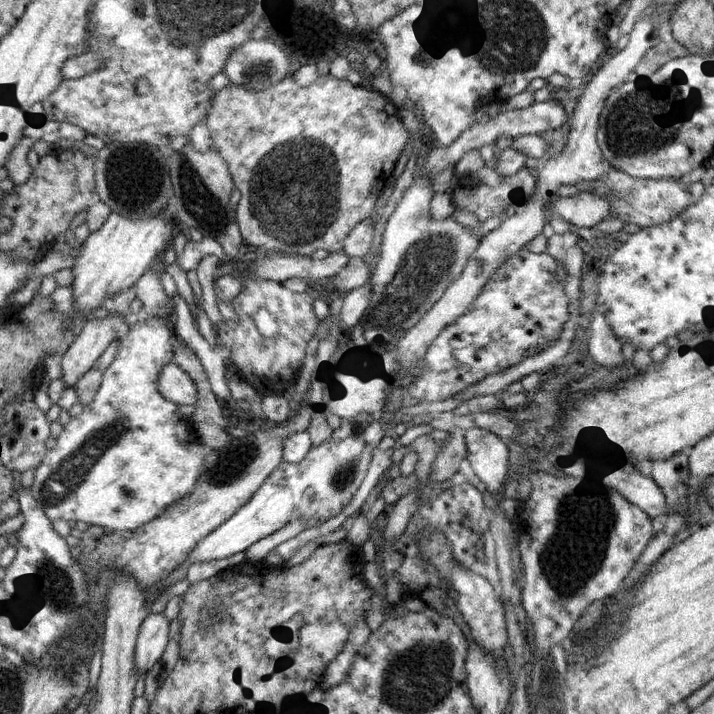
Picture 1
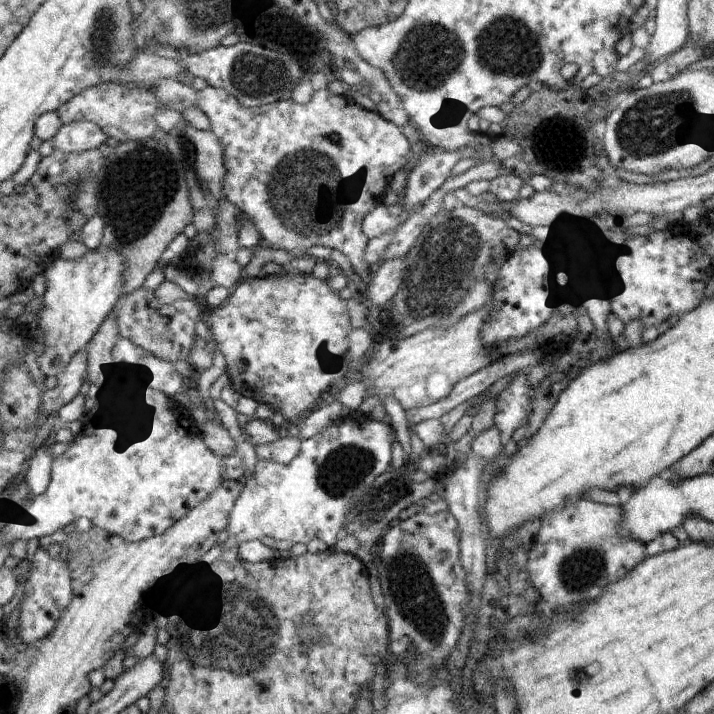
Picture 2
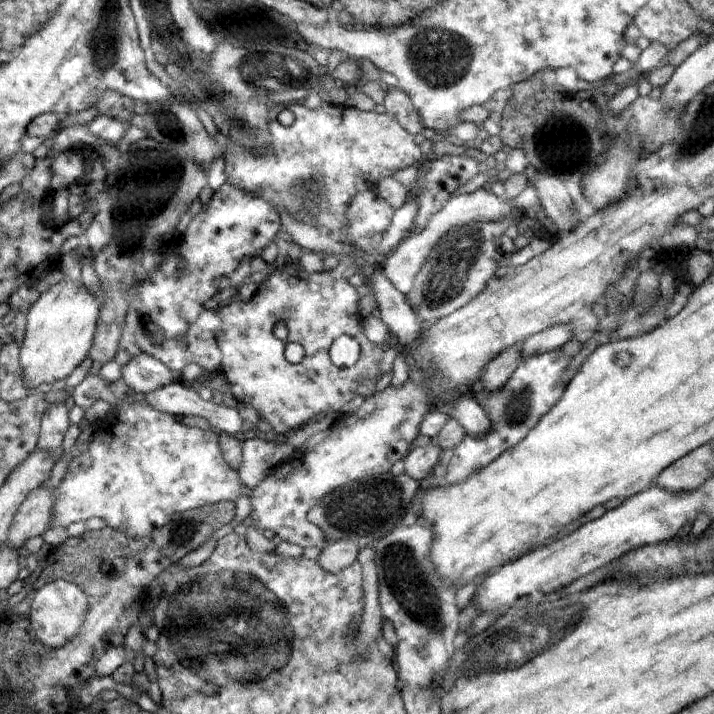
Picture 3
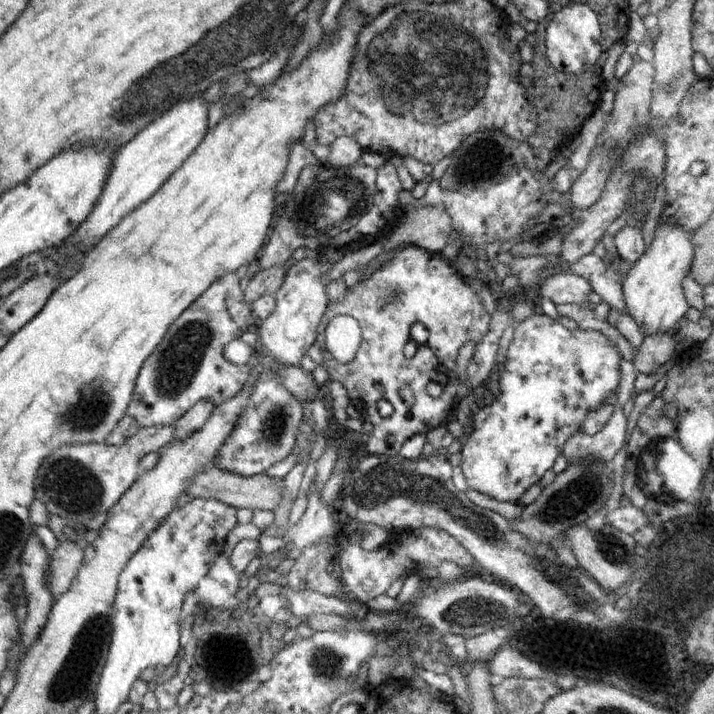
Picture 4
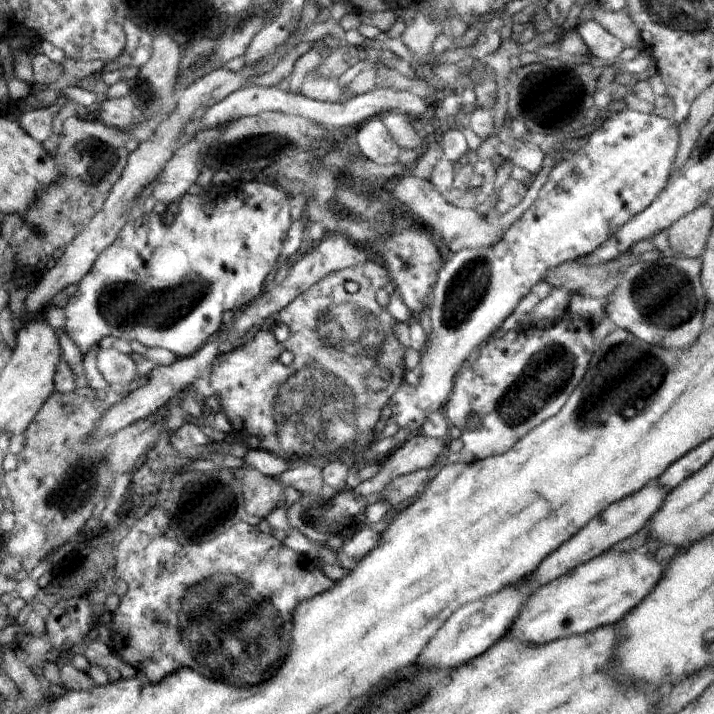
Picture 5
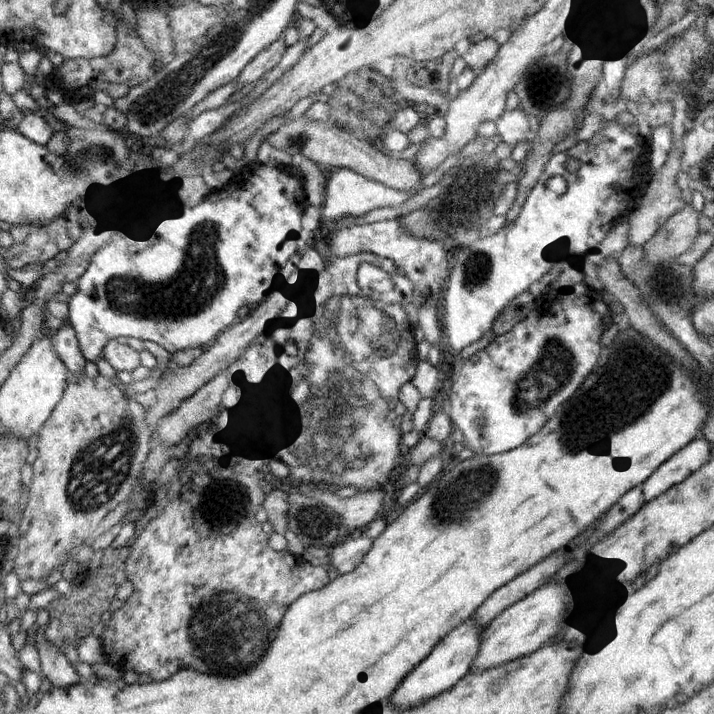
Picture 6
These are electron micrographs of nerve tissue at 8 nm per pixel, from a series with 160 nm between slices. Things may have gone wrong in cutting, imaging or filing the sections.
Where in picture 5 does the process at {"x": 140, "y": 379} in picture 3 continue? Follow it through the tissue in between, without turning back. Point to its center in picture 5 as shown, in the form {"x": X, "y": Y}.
{"x": 116, "y": 368}

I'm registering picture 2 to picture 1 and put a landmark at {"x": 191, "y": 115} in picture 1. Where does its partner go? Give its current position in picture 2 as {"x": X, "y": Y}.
{"x": 192, "y": 121}

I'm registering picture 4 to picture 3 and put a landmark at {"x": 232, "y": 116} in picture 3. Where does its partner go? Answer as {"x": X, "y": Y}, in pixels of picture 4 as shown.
{"x": 532, "y": 558}

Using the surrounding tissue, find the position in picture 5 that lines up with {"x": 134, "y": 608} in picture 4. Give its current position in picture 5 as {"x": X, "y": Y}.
{"x": 639, "y": 169}

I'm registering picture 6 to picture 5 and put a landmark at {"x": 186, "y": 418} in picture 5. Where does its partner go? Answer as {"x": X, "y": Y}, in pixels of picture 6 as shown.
{"x": 202, "y": 416}

